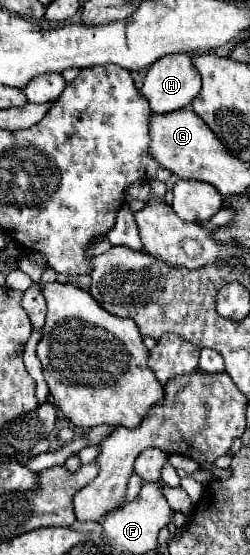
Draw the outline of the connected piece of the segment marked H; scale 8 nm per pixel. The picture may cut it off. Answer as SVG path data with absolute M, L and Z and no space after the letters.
M185 53L169 55L169 57L163 57L161 61L157 61L149 67L147 77L143 81L143 87L141 87L141 93L149 101L151 113L163 115L163 113L171 113L171 111L189 107L191 101L197 97L197 93L201 89L201 77L199 77L197 69L193 69L191 57L193 55L185 55Z

